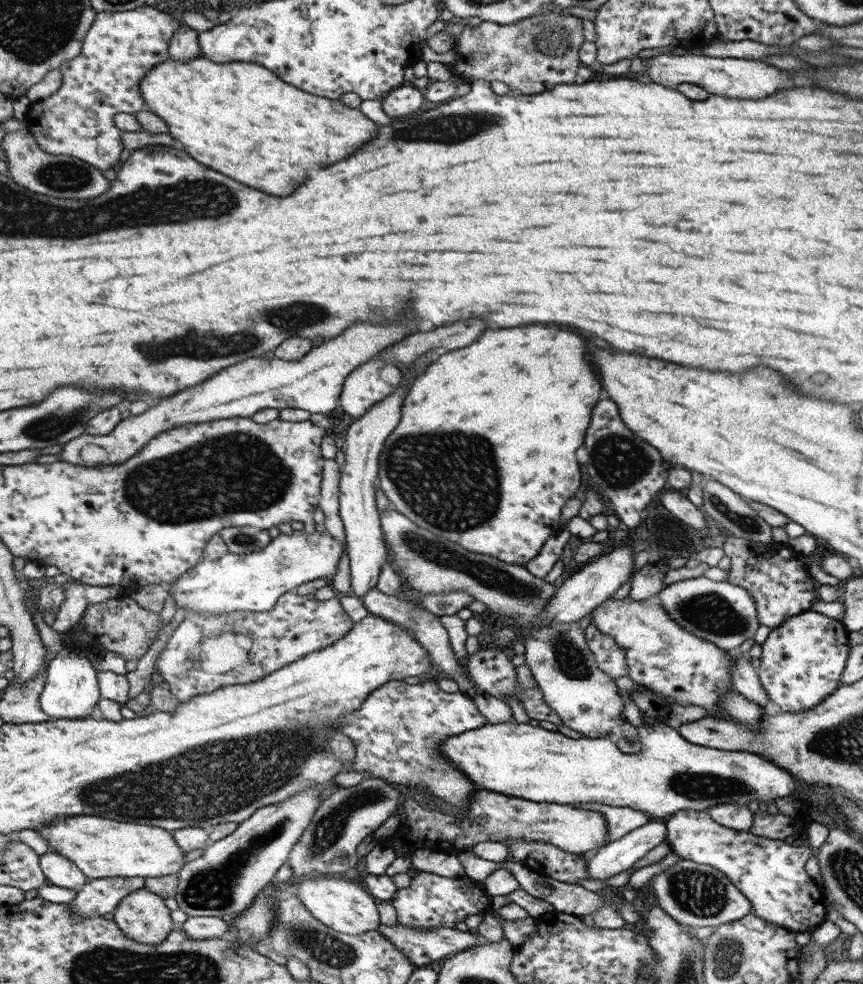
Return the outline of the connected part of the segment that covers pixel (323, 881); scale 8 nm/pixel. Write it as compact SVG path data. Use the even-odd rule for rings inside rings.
M302 877L296 883L296 896L308 908L308 912L336 932L360 935L376 930L380 926L380 914L376 910L374 898L354 882L343 879Z

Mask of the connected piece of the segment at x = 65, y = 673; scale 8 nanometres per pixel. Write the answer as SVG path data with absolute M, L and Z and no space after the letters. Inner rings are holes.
M64 648L56 658L53 658L46 669L46 684L38 702L40 708L52 720L74 720L76 718L92 717L94 706L99 704L101 692L98 692L99 680L96 680L95 666L88 662L83 654Z

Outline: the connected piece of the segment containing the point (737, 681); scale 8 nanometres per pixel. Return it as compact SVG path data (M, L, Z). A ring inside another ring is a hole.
M746 654L735 656L735 668L732 669L732 688L742 694L746 700L758 704L760 707L766 706L770 702L770 695L760 683L757 671L754 670L750 659Z

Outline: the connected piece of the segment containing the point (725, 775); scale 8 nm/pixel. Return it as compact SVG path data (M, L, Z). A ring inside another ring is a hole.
M514 720L502 724L484 724L481 728L452 736L442 742L440 753L456 765L464 775L468 775L480 788L492 792L508 792L508 796L524 797L536 802L556 804L580 804L596 802L628 807L648 812L657 817L670 817L680 810L706 810L720 804L744 804L757 800L764 808L777 798L788 798L798 790L798 782L786 769L776 763L751 752L724 752L714 748L704 748L686 742L674 728L661 723L647 722L638 739L642 743L640 754L624 754L616 748L616 740L610 737L596 739L569 738L560 731L552 732L530 724L519 724Z

